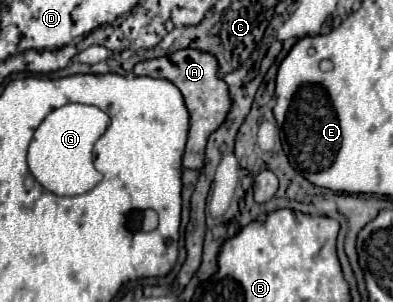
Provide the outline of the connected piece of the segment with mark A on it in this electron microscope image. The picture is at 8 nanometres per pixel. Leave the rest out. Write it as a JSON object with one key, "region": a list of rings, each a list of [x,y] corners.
{"region":[[[185,48],[185,50],[177,50],[169,56],[139,62],[139,64],[135,64],[133,74],[165,78],[181,90],[181,94],[185,98],[185,106],[189,110],[189,138],[187,138],[187,146],[185,146],[185,154],[183,154],[183,166],[191,168],[191,170],[199,170],[203,166],[207,138],[213,130],[217,130],[223,124],[223,120],[229,112],[229,106],[231,106],[227,84],[217,74],[217,60],[207,52]]]}

